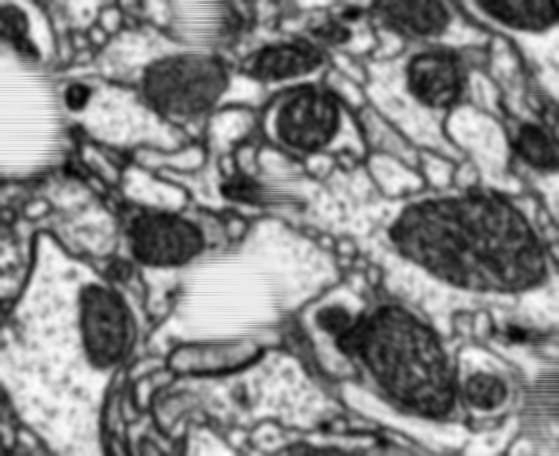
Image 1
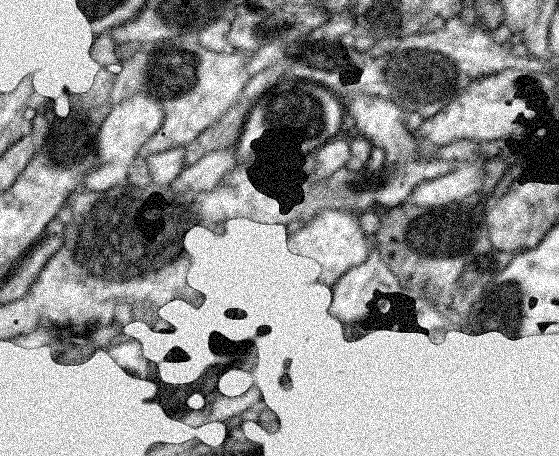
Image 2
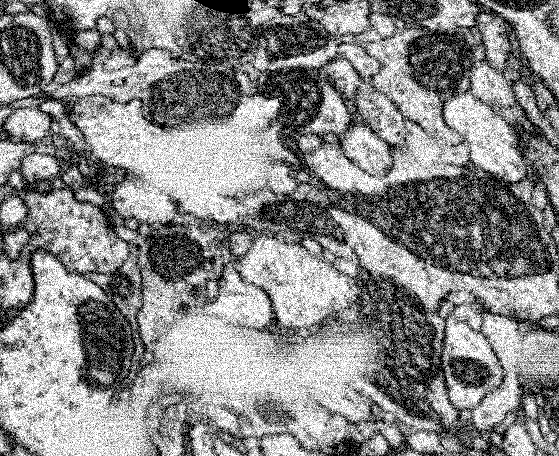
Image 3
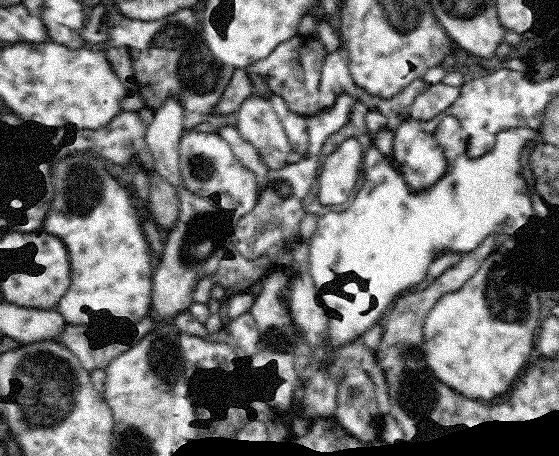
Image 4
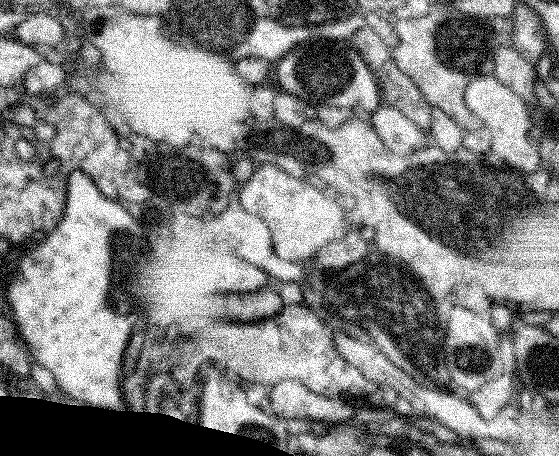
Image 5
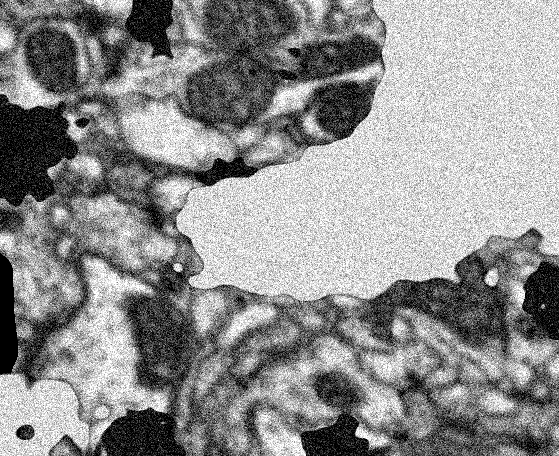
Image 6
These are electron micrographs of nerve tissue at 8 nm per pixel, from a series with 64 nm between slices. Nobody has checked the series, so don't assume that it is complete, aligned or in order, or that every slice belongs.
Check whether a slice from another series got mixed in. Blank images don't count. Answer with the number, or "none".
4

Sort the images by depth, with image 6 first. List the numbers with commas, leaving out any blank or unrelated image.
6, 3, 5, 1, 2

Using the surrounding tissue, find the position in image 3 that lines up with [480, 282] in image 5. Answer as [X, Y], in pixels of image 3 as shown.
[475, 295]

